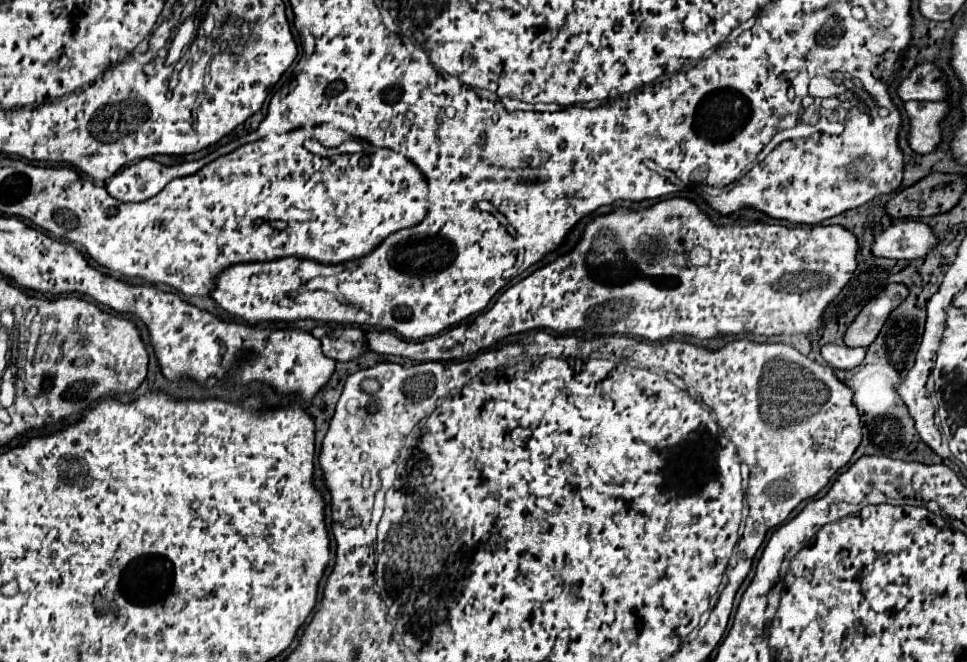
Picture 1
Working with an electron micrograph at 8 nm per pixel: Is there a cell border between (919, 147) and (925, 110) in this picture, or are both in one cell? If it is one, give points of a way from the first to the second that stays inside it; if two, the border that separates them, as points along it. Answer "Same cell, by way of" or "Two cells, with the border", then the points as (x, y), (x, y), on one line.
Same cell, by way of (917, 129)

